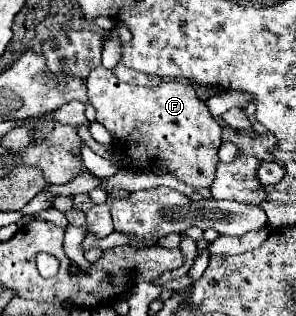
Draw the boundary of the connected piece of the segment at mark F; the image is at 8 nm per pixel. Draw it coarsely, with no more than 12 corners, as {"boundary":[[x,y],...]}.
{"boundary":[[88,75],[96,121],[132,171],[164,159],[192,187],[212,183],[222,127],[190,85],[138,87]]}

